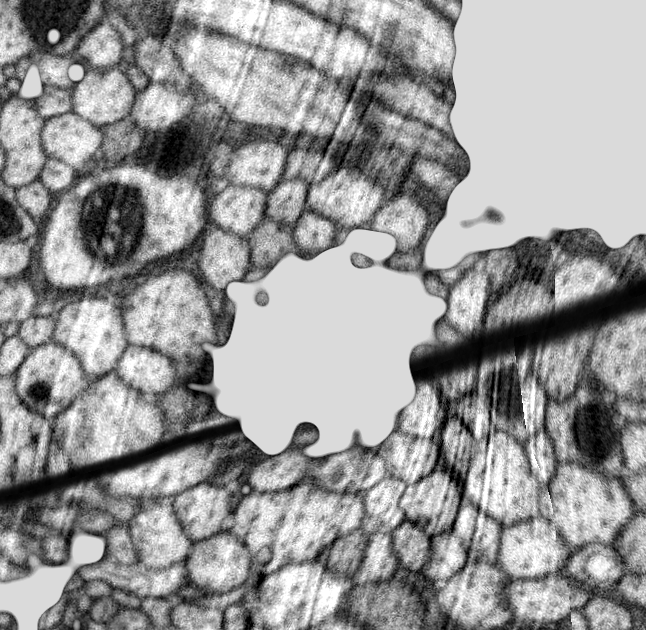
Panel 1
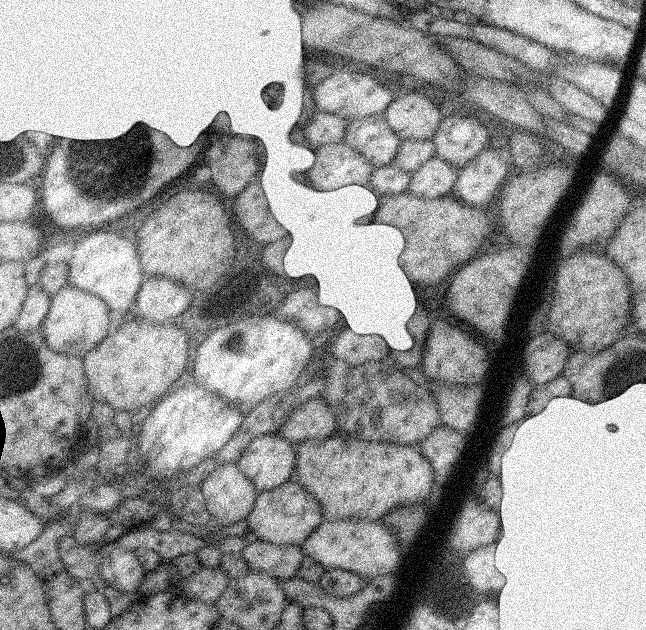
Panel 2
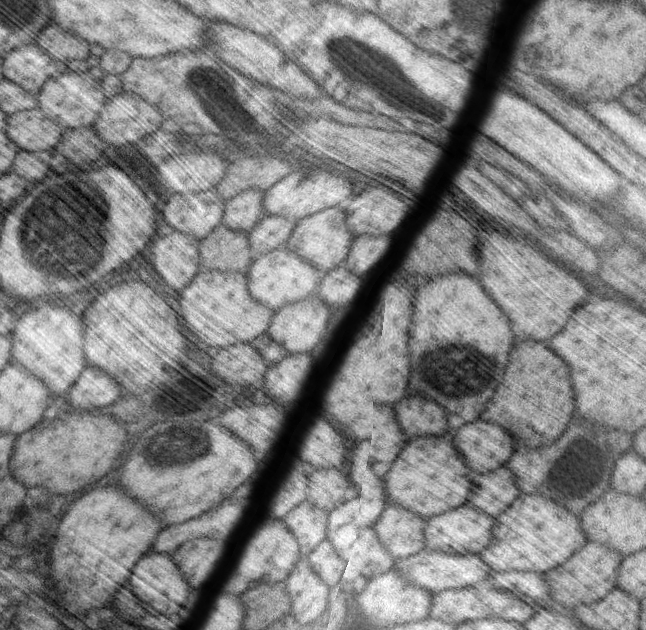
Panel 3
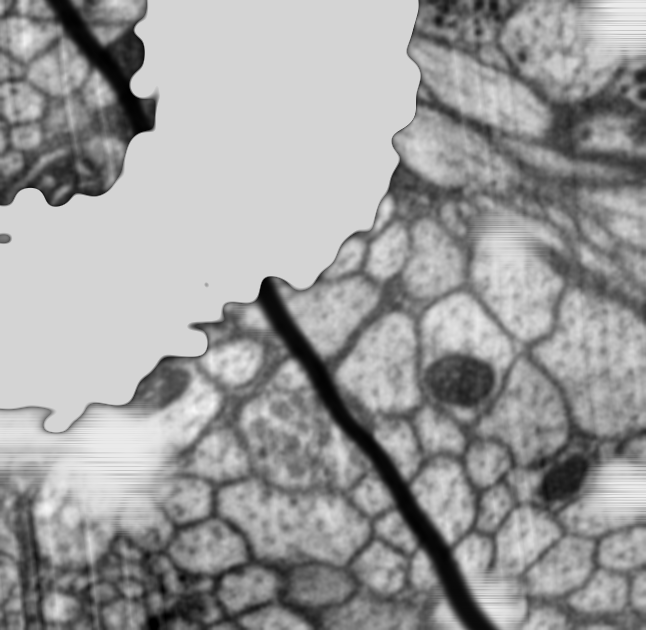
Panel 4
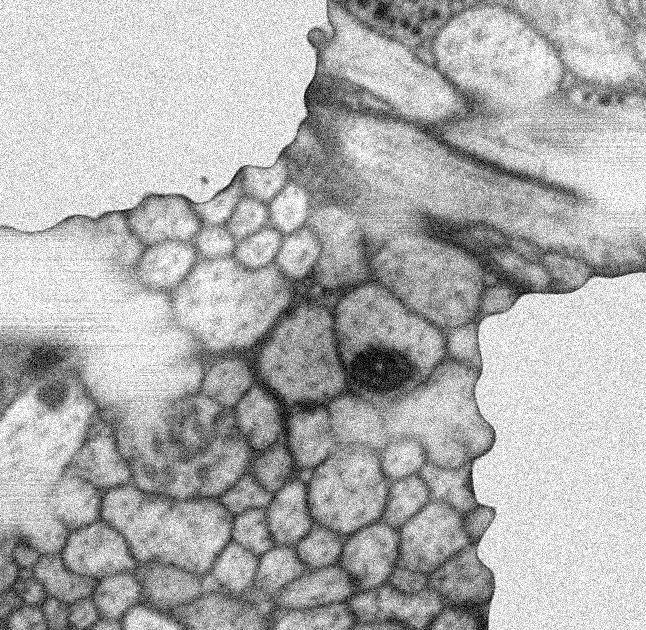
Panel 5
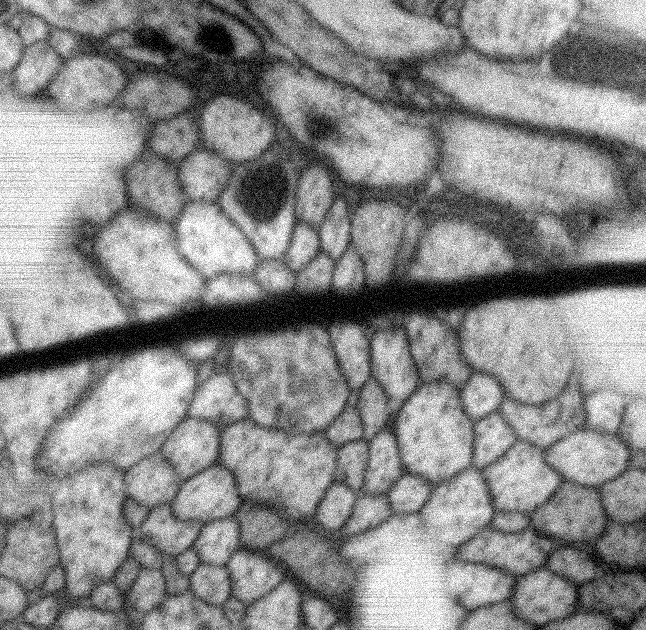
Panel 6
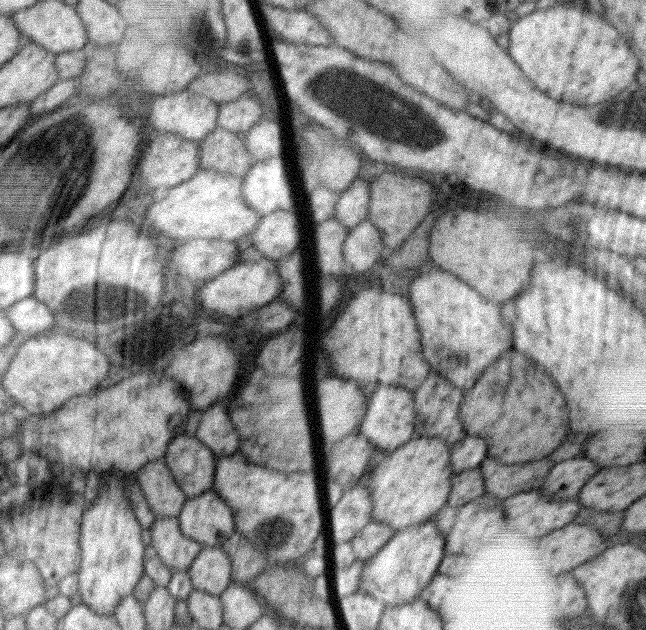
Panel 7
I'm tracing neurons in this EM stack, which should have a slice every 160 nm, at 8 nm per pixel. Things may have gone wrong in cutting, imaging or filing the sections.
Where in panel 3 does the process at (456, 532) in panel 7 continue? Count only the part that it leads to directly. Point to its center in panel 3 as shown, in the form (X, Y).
(541, 532)

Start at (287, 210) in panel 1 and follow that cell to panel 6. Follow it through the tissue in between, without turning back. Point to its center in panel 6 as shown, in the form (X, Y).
(172, 141)

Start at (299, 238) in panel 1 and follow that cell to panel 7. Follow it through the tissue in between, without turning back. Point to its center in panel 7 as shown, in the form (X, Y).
(267, 141)

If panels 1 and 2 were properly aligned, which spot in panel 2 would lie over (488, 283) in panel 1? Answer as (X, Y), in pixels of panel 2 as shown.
(514, 156)

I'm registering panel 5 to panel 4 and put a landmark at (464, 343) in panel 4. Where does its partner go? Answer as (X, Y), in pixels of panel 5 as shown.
(391, 334)

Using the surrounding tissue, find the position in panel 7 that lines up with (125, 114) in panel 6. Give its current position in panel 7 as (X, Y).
(205, 98)

